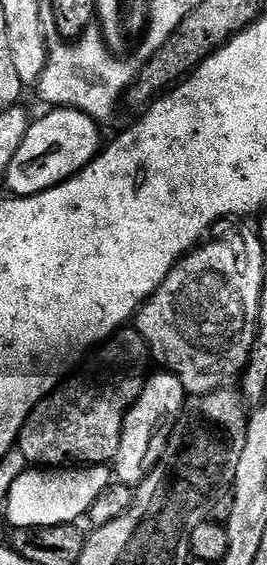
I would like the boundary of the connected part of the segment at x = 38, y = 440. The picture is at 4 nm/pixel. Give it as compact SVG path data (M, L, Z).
M125 326L107 341L95 353L95 356L96 361L77 380L69 379L52 395L42 400L28 416L23 430L20 431L18 448L28 459L29 465L42 468L63 468L94 464L111 465L115 461L118 446L122 442L124 419L128 411L136 404L136 399L142 394L144 381L150 372L148 364L153 363L152 351L149 350L146 338L142 338L139 330L134 326Z

